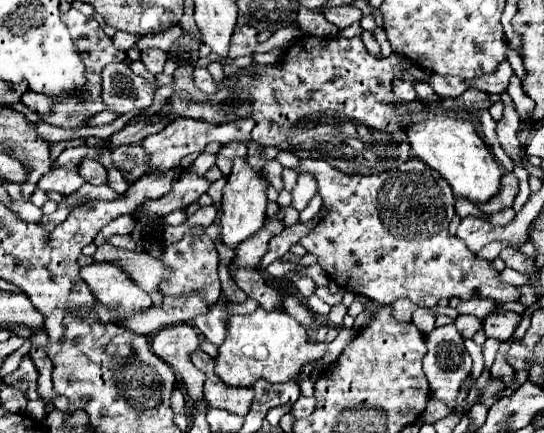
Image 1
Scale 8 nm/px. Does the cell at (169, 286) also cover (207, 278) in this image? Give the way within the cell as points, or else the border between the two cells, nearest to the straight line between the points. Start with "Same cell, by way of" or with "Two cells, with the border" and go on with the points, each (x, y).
Same cell, by way of (189, 271)

